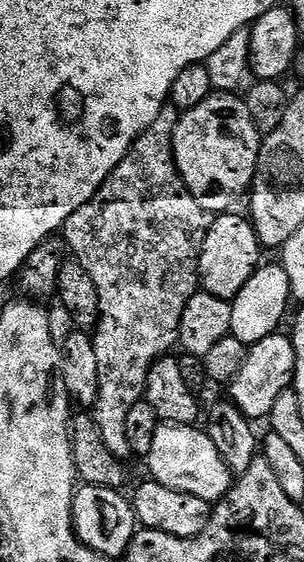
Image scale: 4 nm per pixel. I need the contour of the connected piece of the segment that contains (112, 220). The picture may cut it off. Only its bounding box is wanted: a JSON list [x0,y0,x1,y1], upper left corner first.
[62,103,210,459]

